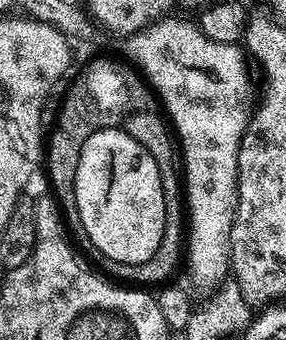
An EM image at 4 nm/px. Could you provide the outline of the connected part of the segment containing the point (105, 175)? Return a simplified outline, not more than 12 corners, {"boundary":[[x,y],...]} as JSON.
{"boundary":[[119,127],[93,133],[77,213],[112,264],[165,233],[157,161]]}

